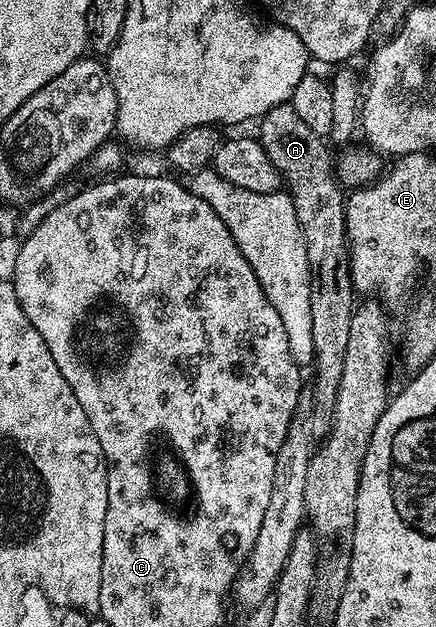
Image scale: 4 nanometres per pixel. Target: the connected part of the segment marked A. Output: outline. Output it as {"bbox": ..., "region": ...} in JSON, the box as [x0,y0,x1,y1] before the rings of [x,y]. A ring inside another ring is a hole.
{"bbox":[255,102,355,435],"region":[[[289,102],[279,104],[271,108],[259,119],[261,127],[255,131],[261,147],[267,152],[267,156],[277,171],[281,173],[287,193],[295,208],[297,223],[301,229],[301,235],[307,248],[307,264],[311,276],[311,340],[313,341],[313,412],[311,426],[318,435],[329,433],[329,427],[333,425],[333,413],[335,412],[335,400],[339,400],[339,380],[343,380],[343,356],[347,356],[347,336],[351,328],[353,311],[355,309],[355,286],[347,277],[347,235],[345,233],[345,199],[346,191],[339,185],[335,175],[335,162],[329,150],[325,147],[326,139],[320,134],[311,132],[307,124],[295,112],[295,108]]]}

